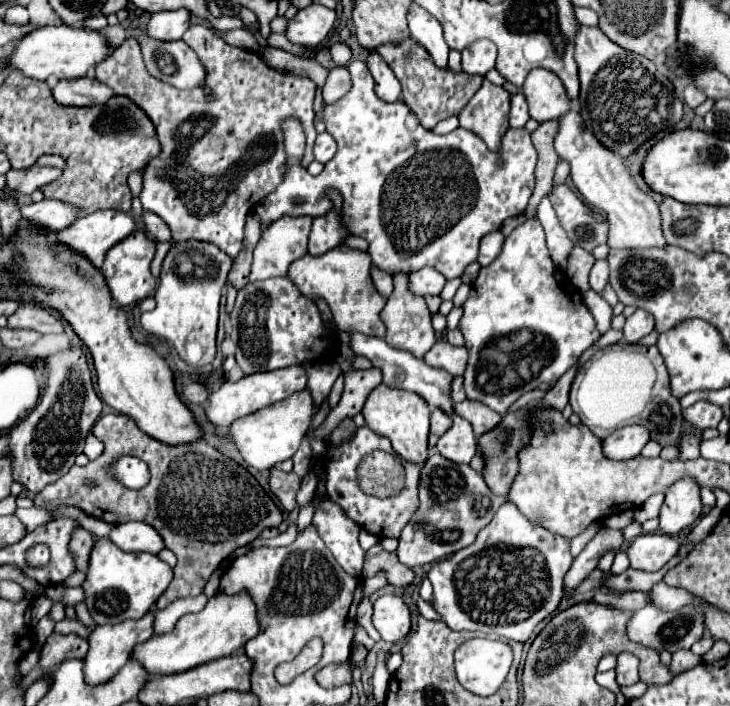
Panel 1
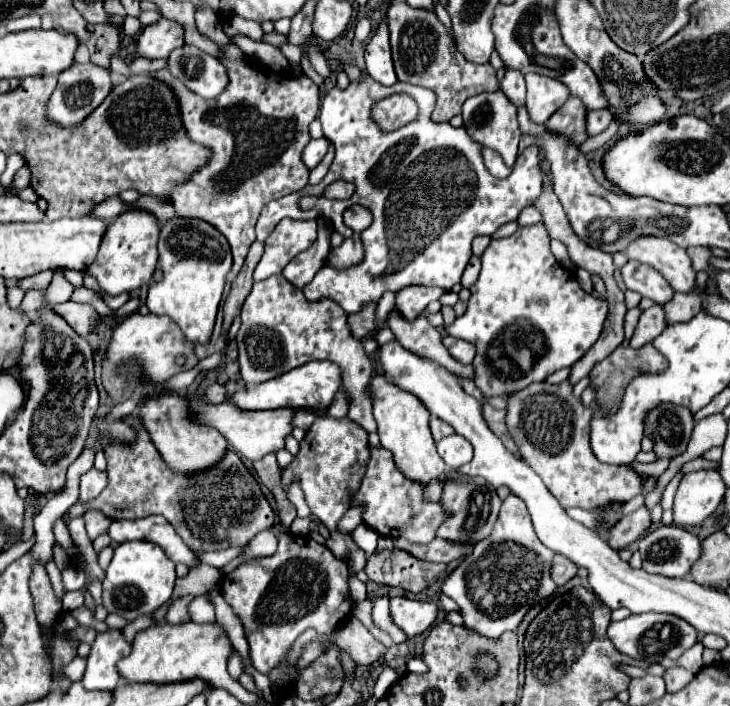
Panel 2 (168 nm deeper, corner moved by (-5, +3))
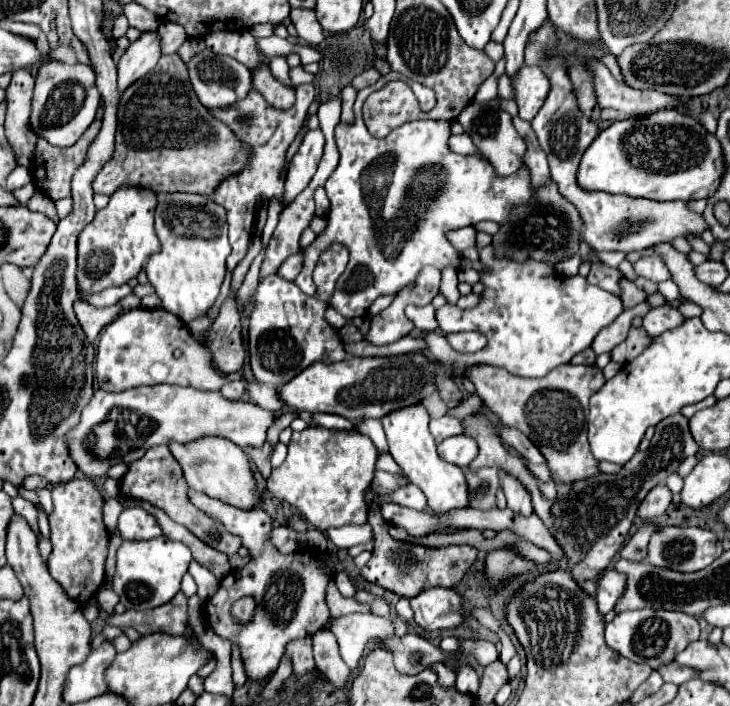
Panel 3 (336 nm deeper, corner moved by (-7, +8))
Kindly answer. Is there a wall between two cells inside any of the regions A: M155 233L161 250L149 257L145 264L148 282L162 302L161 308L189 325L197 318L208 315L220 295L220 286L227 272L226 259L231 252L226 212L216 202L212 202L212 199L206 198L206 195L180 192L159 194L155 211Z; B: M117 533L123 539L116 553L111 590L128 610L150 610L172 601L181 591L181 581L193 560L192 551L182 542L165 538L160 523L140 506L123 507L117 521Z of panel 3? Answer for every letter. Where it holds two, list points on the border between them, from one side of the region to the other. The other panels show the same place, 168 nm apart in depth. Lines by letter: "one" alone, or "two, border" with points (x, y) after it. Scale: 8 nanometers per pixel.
A: one
B: two, border (162, 535), (147, 539), (123, 540)

